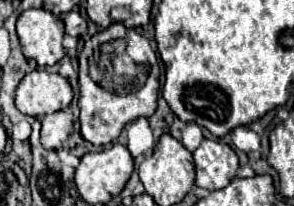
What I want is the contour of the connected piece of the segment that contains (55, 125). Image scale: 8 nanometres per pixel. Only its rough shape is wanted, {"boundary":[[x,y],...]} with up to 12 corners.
{"boundary":[[71,109],[41,119],[45,149],[73,149],[84,142]]}

